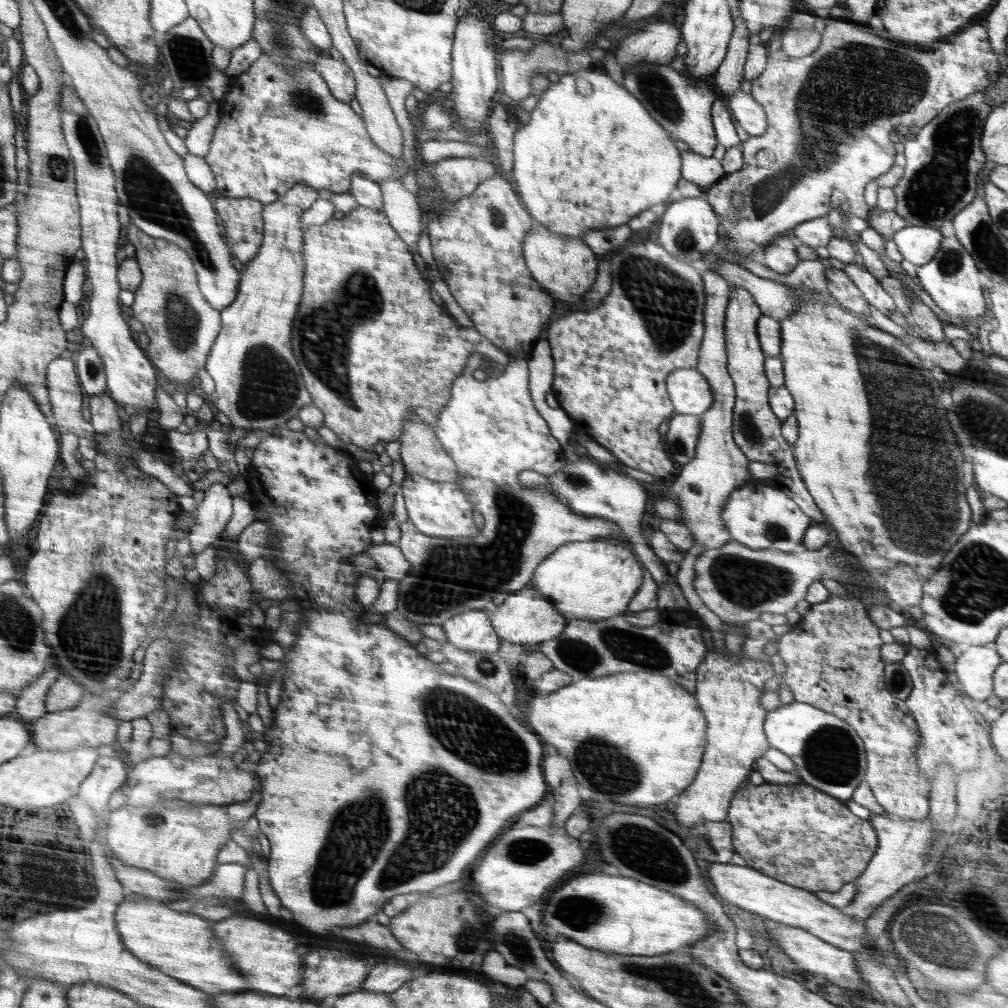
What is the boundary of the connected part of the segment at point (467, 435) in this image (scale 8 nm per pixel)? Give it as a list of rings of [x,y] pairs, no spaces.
[[[476,352],[472,356],[472,364],[468,364],[466,372],[462,372],[450,390],[450,400],[447,406],[440,411],[438,423],[435,426],[435,435],[443,444],[443,449],[452,458],[460,474],[461,482],[475,508],[484,518],[484,528],[480,536],[456,536],[456,538],[437,539],[433,536],[423,535],[409,520],[406,510],[402,488],[396,490],[392,505],[393,518],[400,522],[400,540],[396,543],[403,552],[404,558],[411,564],[409,574],[399,581],[398,602],[394,614],[398,617],[414,622],[415,625],[436,624],[442,625],[451,620],[456,614],[482,610],[489,606],[488,602],[496,594],[516,592],[522,590],[530,580],[533,580],[538,564],[542,563],[544,556],[552,555],[556,548],[566,542],[580,542],[580,540],[593,540],[594,536],[604,540],[604,536],[620,536],[622,527],[612,520],[604,518],[578,518],[570,512],[552,492],[545,488],[525,488],[520,475],[523,471],[534,472],[549,476],[556,474],[564,468],[567,460],[564,459],[564,446],[550,436],[550,430],[540,414],[532,414],[533,398],[528,396],[528,363],[524,358],[509,356],[505,372],[497,378],[478,379],[472,376],[482,362],[482,355]]]

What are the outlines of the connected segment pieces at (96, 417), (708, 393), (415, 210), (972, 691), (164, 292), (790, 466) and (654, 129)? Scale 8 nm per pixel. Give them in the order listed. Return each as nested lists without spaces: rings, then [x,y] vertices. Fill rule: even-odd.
[[[108,394],[91,395],[89,406],[92,411],[92,424],[96,428],[96,433],[107,434],[118,432],[127,428],[120,418],[119,405],[116,400]]]
[[[682,368],[671,372],[666,385],[678,415],[700,416],[714,404],[712,385],[698,369]]]
[[[390,176],[379,184],[383,206],[381,212],[388,218],[391,227],[407,244],[411,244],[412,252],[417,252],[421,236],[421,220],[424,209],[419,199],[402,184],[400,176]]]
[[[990,643],[970,648],[961,648],[961,650],[968,650],[968,652],[961,652],[957,655],[958,660],[955,660],[955,673],[958,681],[960,681],[964,692],[968,694],[969,700],[976,703],[984,701],[989,696],[992,696],[994,692],[995,670],[1002,662],[1000,655],[996,652],[996,646],[994,643]]]
[[[133,222],[129,225],[128,237],[137,249],[136,257],[144,274],[142,286],[134,292],[136,297],[131,308],[151,338],[147,354],[170,381],[190,382],[198,370],[206,367],[210,348],[223,328],[222,312],[202,298],[198,274],[187,249],[150,236]]]
[[[734,287],[734,293],[731,295],[727,306],[726,316],[726,337],[727,337],[727,367],[730,369],[732,380],[736,380],[735,396],[740,396],[740,400],[735,400],[736,405],[736,440],[743,452],[751,461],[771,464],[777,468],[776,478],[772,478],[770,483],[778,489],[785,490],[791,499],[814,522],[825,523],[826,516],[822,509],[815,503],[814,497],[810,492],[806,492],[804,481],[797,468],[797,462],[794,462],[792,456],[792,447],[787,439],[780,434],[780,420],[772,412],[770,403],[770,381],[766,375],[767,356],[762,351],[762,345],[759,341],[759,334],[756,334],[756,322],[761,318],[758,310],[758,304],[755,303],[755,297],[744,288]]]
[[[596,66],[571,72],[570,74],[560,75],[558,82],[551,84],[539,98],[538,104],[530,112],[530,120],[515,132],[513,142],[513,168],[510,173],[512,184],[518,188],[519,195],[524,196],[524,204],[528,204],[528,208],[532,208],[532,216],[536,216],[536,220],[544,226],[544,228],[552,228],[552,232],[560,232],[562,236],[582,236],[590,230],[606,230],[606,228],[614,228],[614,226],[622,226],[626,224],[630,218],[634,218],[636,214],[640,214],[642,210],[664,202],[672,190],[676,188],[680,176],[680,152],[674,146],[674,142],[670,140],[670,136],[662,130],[662,126],[658,126],[650,114],[644,110],[644,106],[628,92],[624,90],[620,84],[616,83],[606,72],[606,69],[598,69]],[[583,77],[586,82],[590,82],[592,92],[590,94],[580,94],[578,86],[576,86],[576,78]]]

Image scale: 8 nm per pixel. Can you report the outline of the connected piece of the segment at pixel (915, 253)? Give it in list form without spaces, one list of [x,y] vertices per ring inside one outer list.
[[[907,224],[895,232],[891,239],[897,244],[903,258],[918,267],[930,263],[938,254],[943,242],[940,230],[928,228],[927,225],[910,226]]]

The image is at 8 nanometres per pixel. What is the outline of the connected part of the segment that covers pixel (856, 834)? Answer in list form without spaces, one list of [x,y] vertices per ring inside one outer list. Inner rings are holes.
[[[751,782],[740,789],[732,799],[731,810],[728,811],[728,820],[732,825],[732,844],[736,853],[740,854],[750,868],[760,868],[768,876],[783,881],[784,884],[796,888],[808,889],[809,892],[842,890],[848,883],[858,879],[868,868],[876,850],[876,833],[873,824],[868,819],[854,816],[844,802],[832,798],[828,793],[812,788],[804,782],[798,786],[790,784],[764,783],[754,786]],[[810,878],[818,882],[808,884]]]

